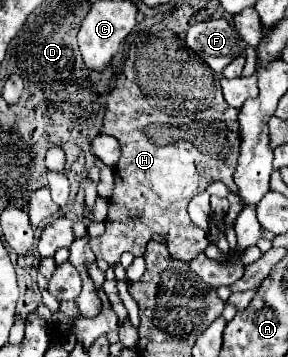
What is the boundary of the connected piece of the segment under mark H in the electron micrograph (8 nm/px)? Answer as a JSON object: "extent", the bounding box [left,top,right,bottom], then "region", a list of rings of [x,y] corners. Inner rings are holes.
{"extent":[89,29,239,267],"region":[[[171,29],[143,31],[127,39],[127,57],[117,77],[115,89],[107,99],[107,111],[103,119],[103,133],[111,135],[121,145],[121,159],[115,167],[115,191],[109,201],[109,215],[105,221],[105,233],[97,239],[89,239],[91,251],[97,259],[105,259],[111,267],[119,263],[125,251],[141,257],[147,241],[153,233],[167,237],[167,249],[173,259],[191,263],[191,259],[203,253],[209,245],[205,231],[201,231],[187,213],[187,203],[199,195],[213,181],[225,181],[233,189],[233,171],[239,157],[239,111],[229,107],[219,91],[207,97],[207,67],[205,61],[195,55],[183,37]]]}

